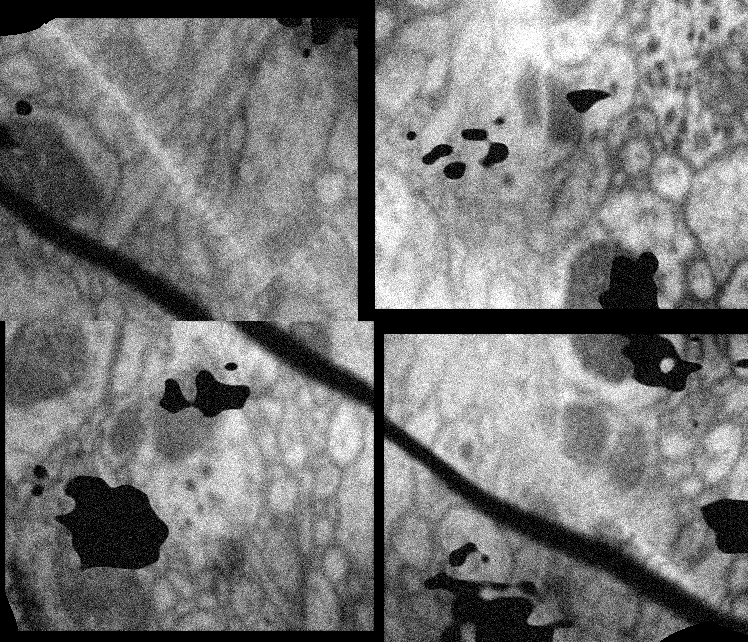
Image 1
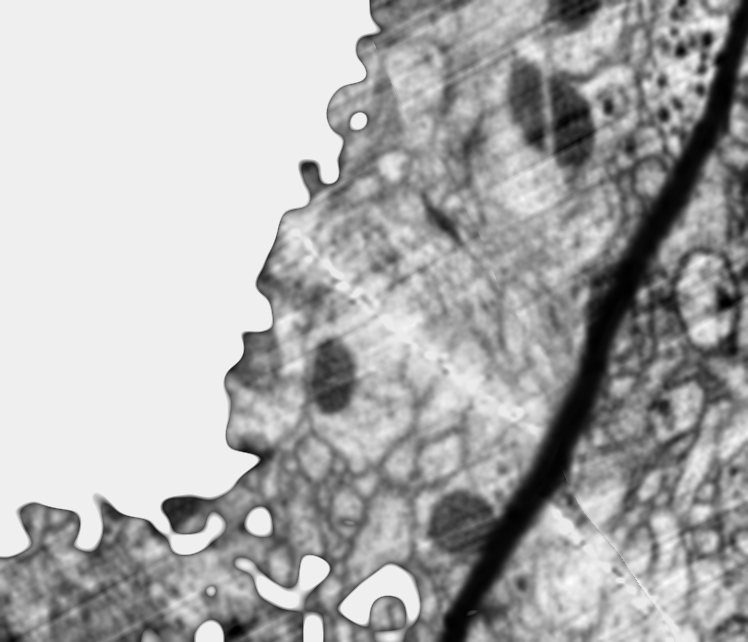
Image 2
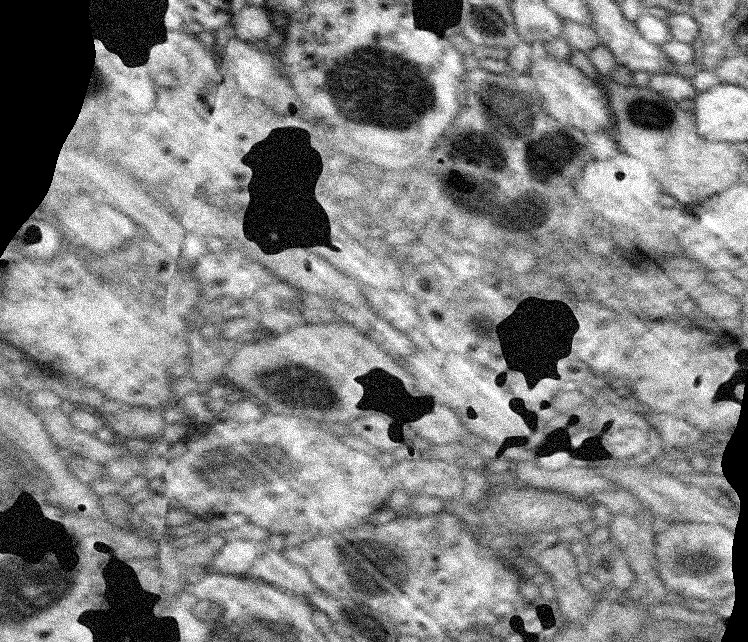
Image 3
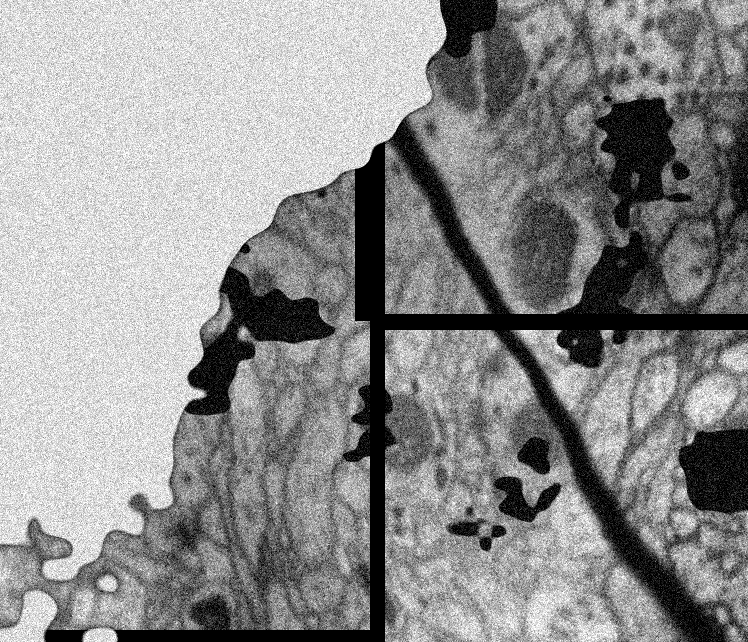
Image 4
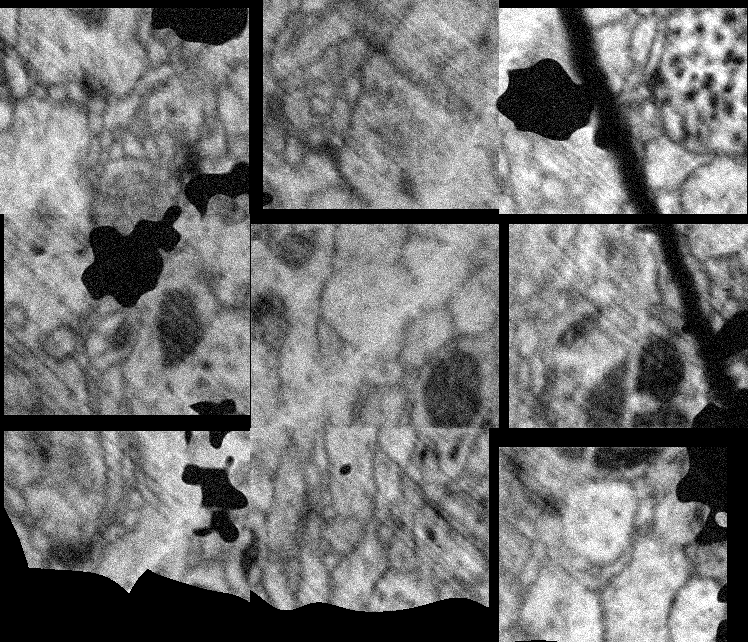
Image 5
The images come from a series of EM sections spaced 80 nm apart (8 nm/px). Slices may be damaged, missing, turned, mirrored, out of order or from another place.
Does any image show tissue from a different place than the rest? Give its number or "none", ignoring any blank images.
none

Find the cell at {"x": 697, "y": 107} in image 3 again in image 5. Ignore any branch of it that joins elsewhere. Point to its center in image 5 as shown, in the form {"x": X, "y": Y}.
{"x": 699, "y": 610}

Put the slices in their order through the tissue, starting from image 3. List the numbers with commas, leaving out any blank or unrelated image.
3, 1, 2, 4, 5

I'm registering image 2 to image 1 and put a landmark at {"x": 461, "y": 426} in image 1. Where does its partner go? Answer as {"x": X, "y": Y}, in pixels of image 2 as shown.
{"x": 497, "y": 442}

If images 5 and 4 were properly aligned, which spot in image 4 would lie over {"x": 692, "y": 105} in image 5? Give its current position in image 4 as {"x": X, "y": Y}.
{"x": 634, "y": 72}

